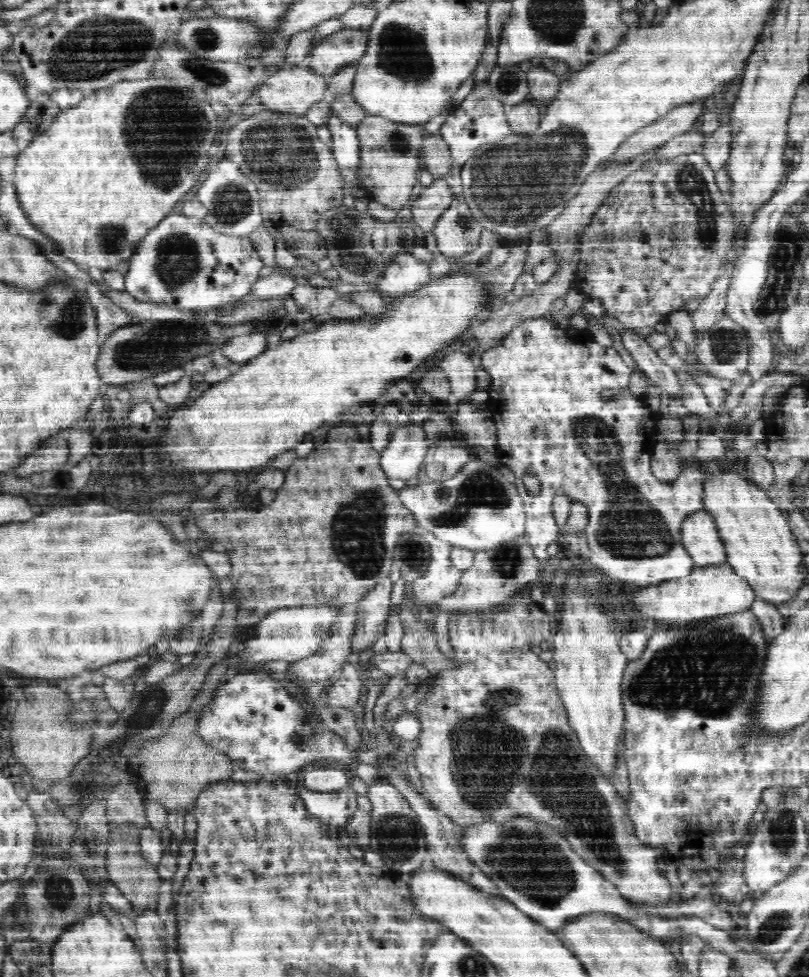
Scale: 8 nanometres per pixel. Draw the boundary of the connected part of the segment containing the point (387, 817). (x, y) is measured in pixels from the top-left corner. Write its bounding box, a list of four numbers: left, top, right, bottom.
[369,780,426,872]

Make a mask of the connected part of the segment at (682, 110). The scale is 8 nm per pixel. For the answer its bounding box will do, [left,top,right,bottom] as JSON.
[594,100,704,174]

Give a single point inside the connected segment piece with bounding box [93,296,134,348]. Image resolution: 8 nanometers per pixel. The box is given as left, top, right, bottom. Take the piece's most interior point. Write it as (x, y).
(109, 317)

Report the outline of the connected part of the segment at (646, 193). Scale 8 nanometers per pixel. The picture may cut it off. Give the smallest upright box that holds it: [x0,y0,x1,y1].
[575,152,733,330]

